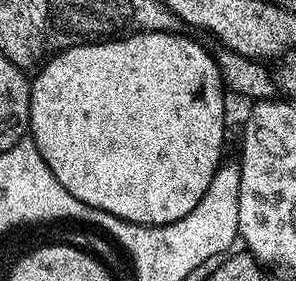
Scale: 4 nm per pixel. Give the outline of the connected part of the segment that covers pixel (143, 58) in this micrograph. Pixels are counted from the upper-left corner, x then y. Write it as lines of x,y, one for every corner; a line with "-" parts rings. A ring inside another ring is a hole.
175,31
138,32
120,36
118,39
70,45
67,49
58,50
42,66
44,69
31,81
29,137
35,142
37,151
41,151
41,159
45,159
57,183
61,183
61,187
65,187
69,195
81,199
81,203
89,207
97,207
109,215
117,215
121,219
138,225
168,225
189,215
189,211
193,211
193,207
201,203
201,195
209,191
209,183
213,183
215,172
224,160
223,93
225,94
225,86
220,77
220,66
216,58
211,58
197,42
190,41
187,37
178,37
177,34
178,32

